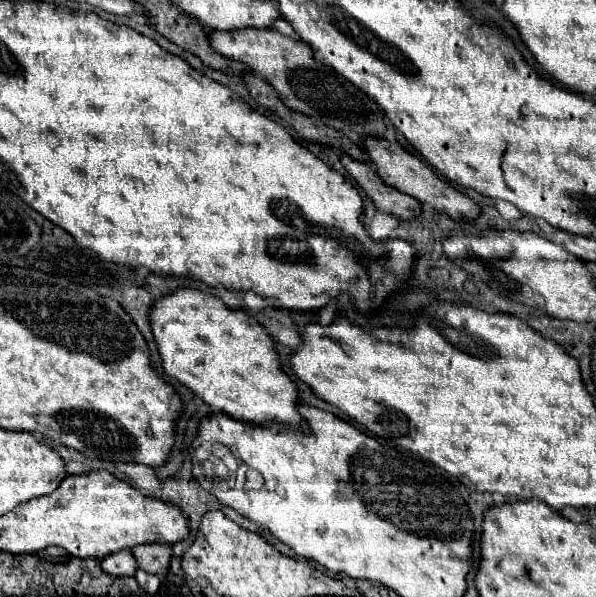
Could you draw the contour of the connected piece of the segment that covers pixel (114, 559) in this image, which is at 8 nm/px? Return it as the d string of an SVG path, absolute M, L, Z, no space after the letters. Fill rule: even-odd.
M122 549L122 551L116 551L114 555L104 557L100 561L100 567L108 575L116 575L116 577L124 577L124 575L134 575L136 573L136 561L134 561L130 549Z

